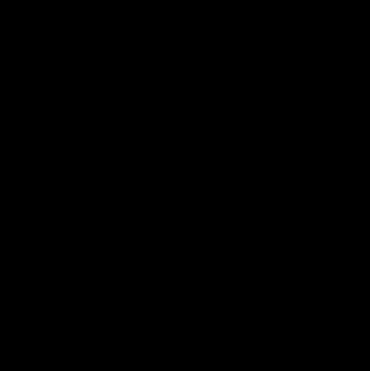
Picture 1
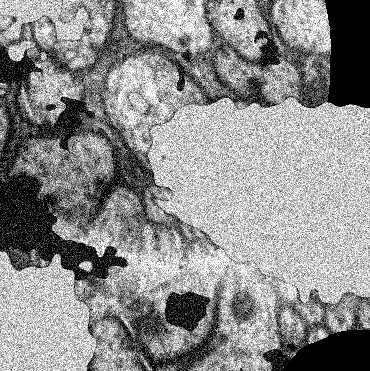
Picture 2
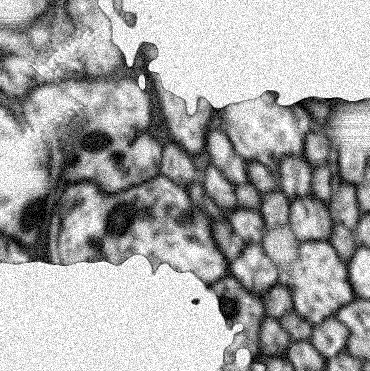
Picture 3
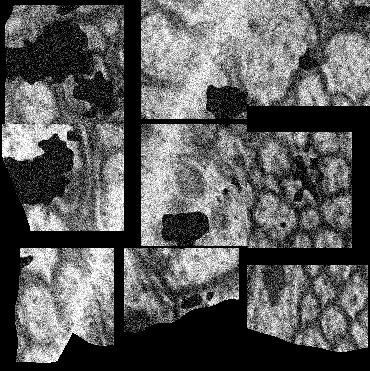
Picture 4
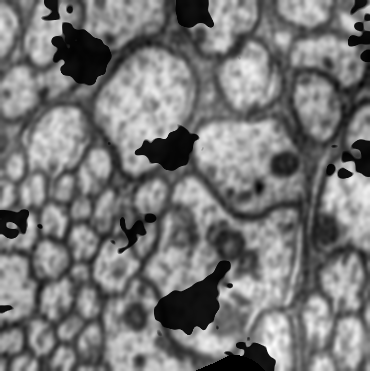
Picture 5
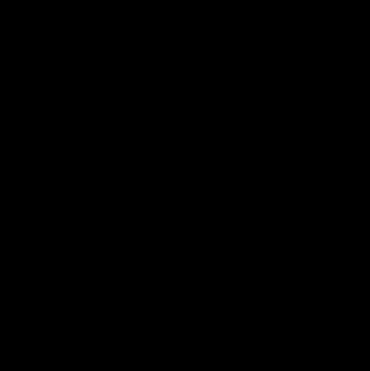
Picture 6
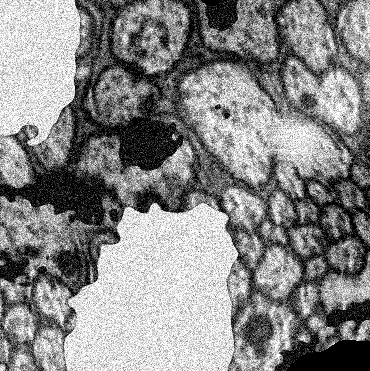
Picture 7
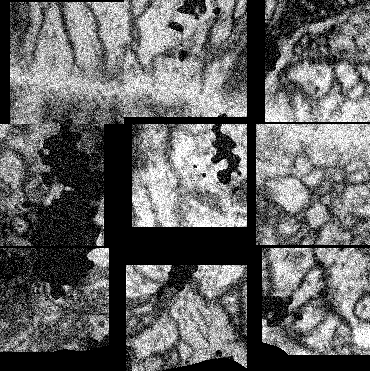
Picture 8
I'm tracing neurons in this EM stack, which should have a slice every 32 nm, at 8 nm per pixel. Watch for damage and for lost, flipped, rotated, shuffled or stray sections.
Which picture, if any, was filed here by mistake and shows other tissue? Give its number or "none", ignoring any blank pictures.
8

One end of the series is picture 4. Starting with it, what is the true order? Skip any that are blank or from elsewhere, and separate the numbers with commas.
4, 7, 3, 2, 5

